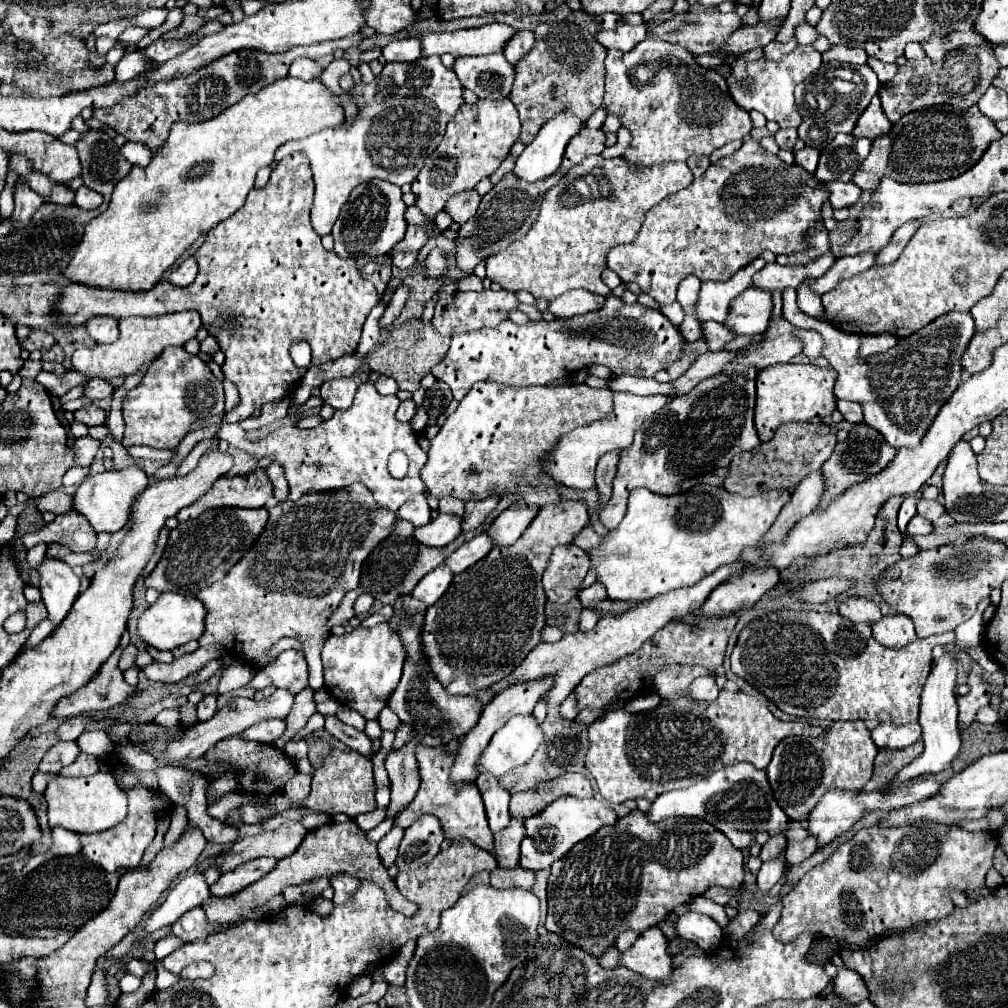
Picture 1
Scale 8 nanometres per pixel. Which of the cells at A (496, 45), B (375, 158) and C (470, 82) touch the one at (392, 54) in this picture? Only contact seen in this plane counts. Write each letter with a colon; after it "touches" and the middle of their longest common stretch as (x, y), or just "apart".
A: touches (422, 46)
B: touches (405, 62)
C: apart

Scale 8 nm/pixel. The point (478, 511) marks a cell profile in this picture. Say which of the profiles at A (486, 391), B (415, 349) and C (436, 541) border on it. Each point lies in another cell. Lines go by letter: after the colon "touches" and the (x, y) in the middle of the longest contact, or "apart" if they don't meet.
A: touches (484, 498)
B: apart
C: touches (460, 525)

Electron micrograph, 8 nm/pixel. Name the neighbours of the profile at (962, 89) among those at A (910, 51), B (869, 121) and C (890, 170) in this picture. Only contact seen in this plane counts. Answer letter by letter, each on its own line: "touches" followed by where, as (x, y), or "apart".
A: touches (917, 59)
B: touches (882, 109)
C: touches (934, 106)

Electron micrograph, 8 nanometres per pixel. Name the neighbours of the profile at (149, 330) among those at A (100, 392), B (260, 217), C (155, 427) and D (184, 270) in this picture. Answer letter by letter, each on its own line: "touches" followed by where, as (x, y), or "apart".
A: touches (98, 377)
B: touches (165, 313)
C: touches (163, 352)
D: apart

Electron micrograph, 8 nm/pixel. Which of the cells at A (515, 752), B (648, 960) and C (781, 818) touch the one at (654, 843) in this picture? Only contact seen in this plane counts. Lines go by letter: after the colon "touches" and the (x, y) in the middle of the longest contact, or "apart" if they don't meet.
A: apart
B: touches (647, 929)
C: touches (701, 820)

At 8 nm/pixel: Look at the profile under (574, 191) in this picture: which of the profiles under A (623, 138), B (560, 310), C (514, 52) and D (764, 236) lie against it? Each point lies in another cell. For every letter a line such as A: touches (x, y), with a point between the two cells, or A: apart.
A: touches (609, 158)
B: touches (579, 288)
C: apart
D: touches (644, 220)

